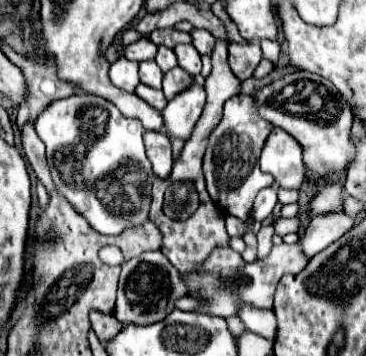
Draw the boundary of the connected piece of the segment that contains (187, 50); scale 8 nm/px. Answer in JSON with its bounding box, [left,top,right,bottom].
[174,43,202,77]

